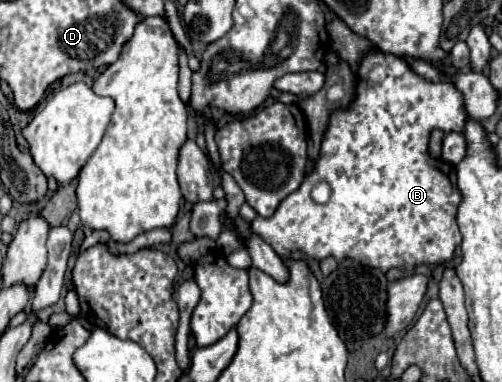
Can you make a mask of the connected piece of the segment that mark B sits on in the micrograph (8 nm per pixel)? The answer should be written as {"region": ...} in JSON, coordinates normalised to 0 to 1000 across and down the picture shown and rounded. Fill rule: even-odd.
{"region":[[[737,128],[709,186],[709,249],[693,280],[657,296],[653,332],[641,359],[637,406],[602,484],[578,505],[534,573],[516,563],[500,581],[514,610],[558,673],[582,657],[602,657],[618,678],[665,673],[673,688],[705,678],[729,699],[749,699],[769,715],[781,699],[817,709],[829,694],[869,694],[900,678],[920,615],[908,589],[916,537],[904,484],[904,437],[853,406],[853,369],[865,338],[884,348],[920,343],[928,317],[924,254],[900,217],[861,217],[829,196],[813,160],[757,128]],[[649,474],[661,490],[657,531],[633,537],[618,516],[625,479]]]}

